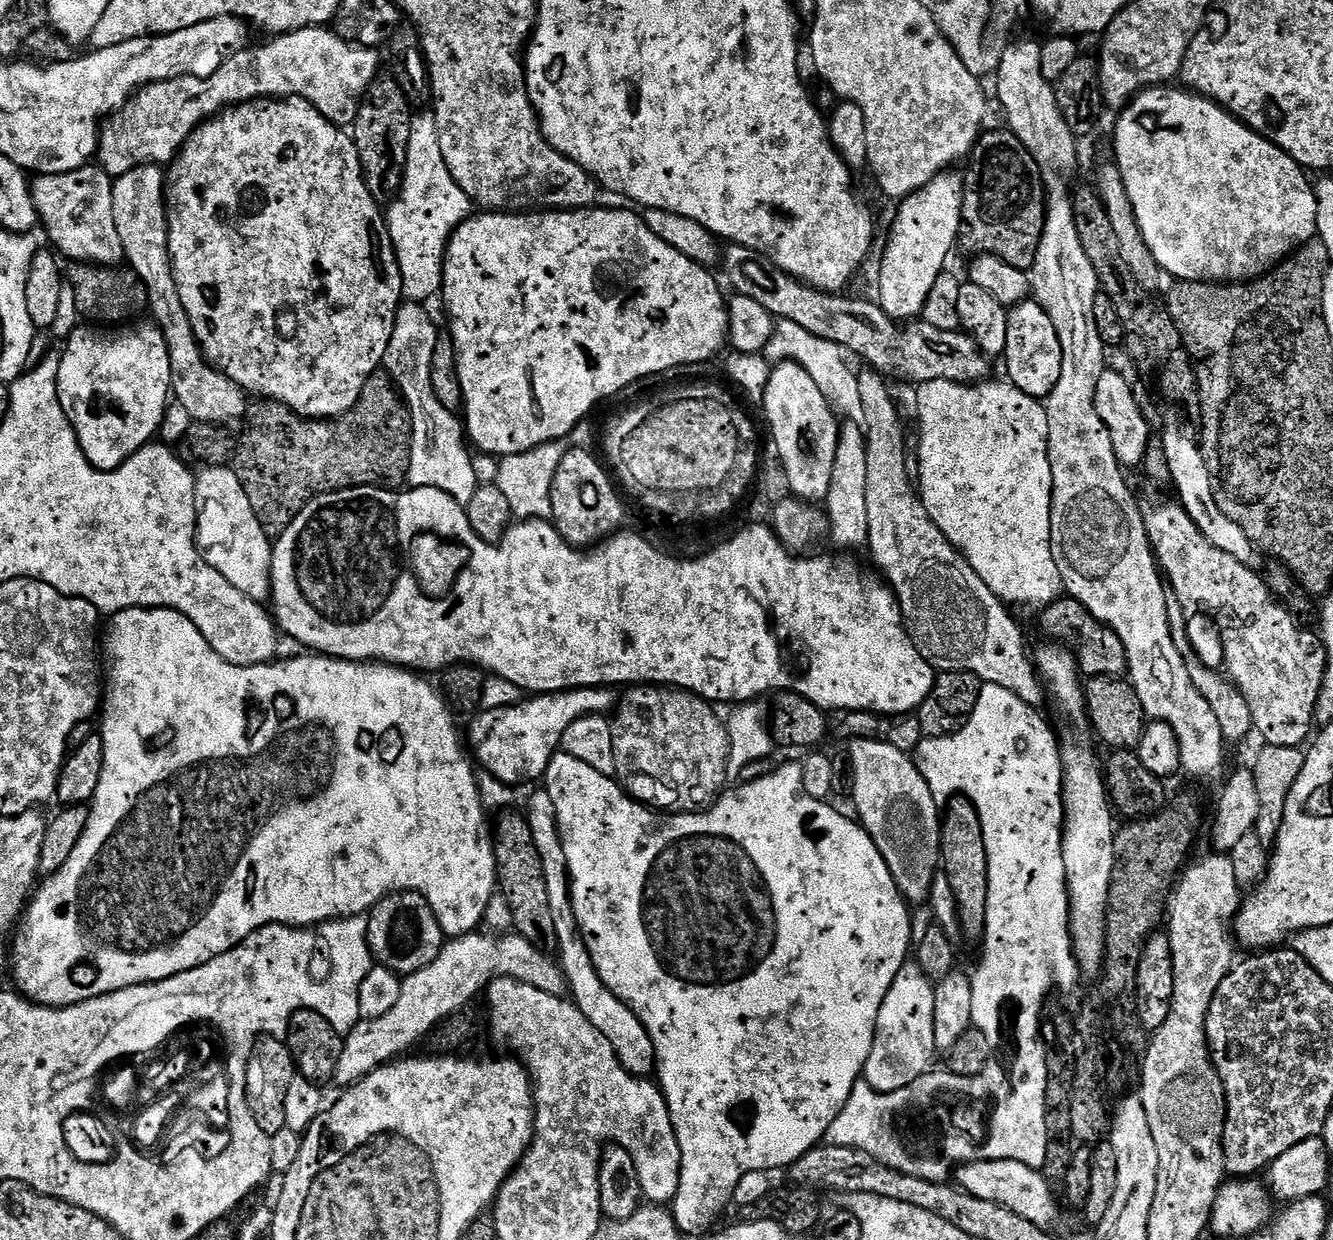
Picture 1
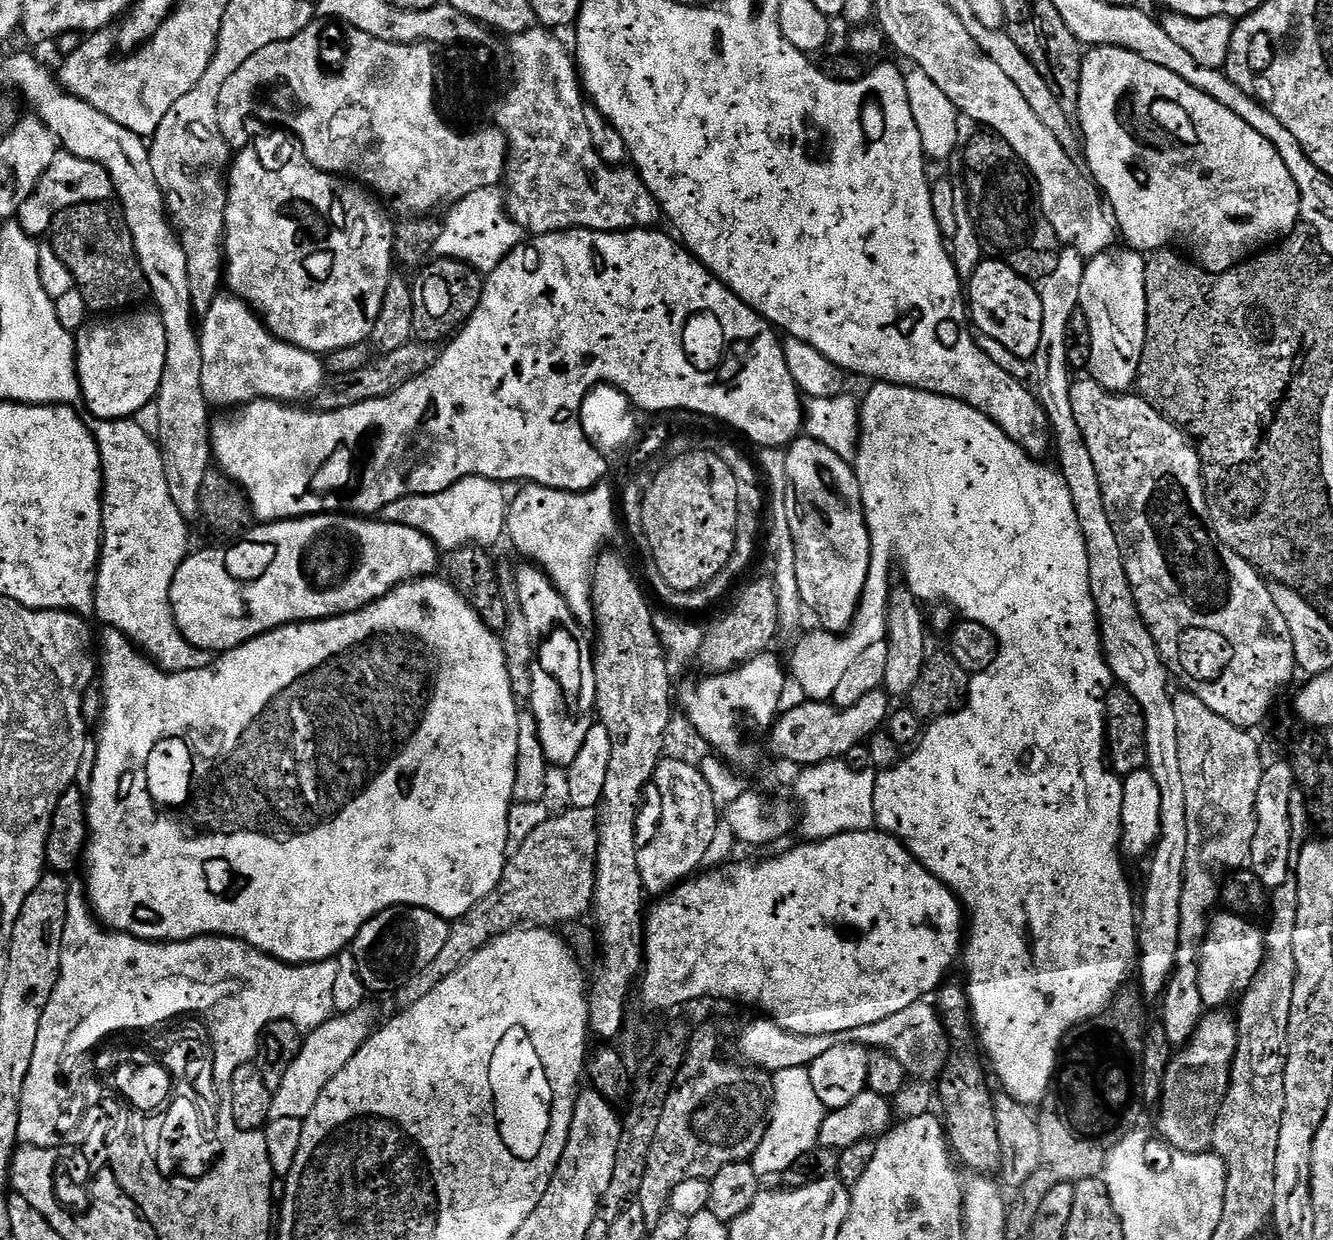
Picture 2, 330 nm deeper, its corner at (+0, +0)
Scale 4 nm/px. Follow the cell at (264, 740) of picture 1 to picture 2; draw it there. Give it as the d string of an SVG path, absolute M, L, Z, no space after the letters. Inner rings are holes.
M421 578L410 580L393 588L381 600L367 604L356 612L345 616L332 616L328 620L310 620L286 624L273 632L263 632L242 646L232 648L205 669L189 672L166 672L156 667L147 656L128 637L119 630L109 627L104 636L104 660L102 656L102 687L104 715L100 728L100 741L96 744L96 761L92 764L92 781L86 787L86 807L88 810L88 842L86 845L86 864L88 860L88 884L86 895L90 907L103 927L121 934L127 934L139 940L153 942L171 942L173 940L193 940L196 936L230 936L234 940L243 940L251 948L257 948L265 956L272 956L284 964L319 964L321 960L339 957L351 945L358 930L370 918L388 908L425 908L434 914L455 922L465 916L478 903L494 890L502 878L502 870L510 855L507 848L507 815L514 803L515 762L518 757L518 718L521 709L510 686L510 674L506 670L506 658L501 637L492 632L478 618L475 610L468 605L468 600L456 589L455 583L447 579Z

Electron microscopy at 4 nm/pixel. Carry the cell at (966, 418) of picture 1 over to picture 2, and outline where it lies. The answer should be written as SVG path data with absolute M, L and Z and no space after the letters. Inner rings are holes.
M883 382L873 383L871 387L859 405L860 440L856 464L858 468L860 466L861 473L880 472L884 476L880 513L886 518L892 535L895 559L904 567L907 591L917 598L936 595L940 602L951 606L963 619L986 626L998 641L994 666L975 673L969 679L964 707L951 716L931 721L918 743L909 751L913 752L908 758L877 775L876 822L879 831L895 836L927 872L934 874L934 878L941 880L960 899L966 909L970 927L966 932L962 960L968 963L966 991L975 1031L980 1031L980 1040L1004 1083L1001 1085L1024 1104L1036 1106L1053 1087L1066 1037L1097 1016L1104 1015L1108 1005L1115 1001L1117 992L1127 985L1124 983L1128 980L1128 971L1131 968L1133 971L1138 956L1138 904L1135 899L1132 901L1132 888L1124 881L1125 861L1120 843L1124 780L1106 763L1104 701L1108 699L1114 681L1100 642L1100 618L1090 590L1086 538L1082 538L1082 526L1078 526L1078 514L1074 514L1074 498L1070 498L1064 477L1055 467L1047 468L1044 462L1029 456L990 418L949 396L936 396L933 392Z

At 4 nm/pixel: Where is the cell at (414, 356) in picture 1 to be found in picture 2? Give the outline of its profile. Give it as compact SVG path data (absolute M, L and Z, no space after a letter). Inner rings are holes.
M468 476L465 480L459 480L457 484L452 484L446 490L438 494L429 496L404 496L398 502L390 502L385 506L382 513L385 521L393 524L405 524L422 534L426 534L435 542L437 549L451 554L460 548L475 546L485 550L491 549L491 544L496 544L506 532L508 522L509 497L504 497L505 485L499 480L487 480L481 476Z

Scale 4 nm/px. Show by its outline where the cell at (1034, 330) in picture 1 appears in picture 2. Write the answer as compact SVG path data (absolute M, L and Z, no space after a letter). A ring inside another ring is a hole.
M995 258L981 260L978 270L966 282L966 307L971 323L981 337L984 335L989 341L1001 343L1020 360L1031 361L1039 353L1042 342L1042 302L1039 291L1009 264Z

